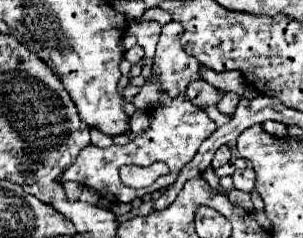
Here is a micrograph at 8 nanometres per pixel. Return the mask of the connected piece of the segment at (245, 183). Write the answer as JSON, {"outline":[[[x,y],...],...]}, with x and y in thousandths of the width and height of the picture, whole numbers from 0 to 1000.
{"outline":[[[828,706],[776,714],[762,748],[769,748],[769,773],[776,773],[776,790],[782,790],[782,798],[802,798],[802,807],[828,807],[828,798],[835,798],[842,739],[835,739],[835,714],[828,714]]]}

